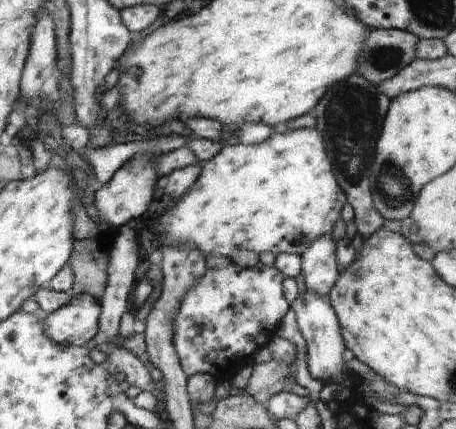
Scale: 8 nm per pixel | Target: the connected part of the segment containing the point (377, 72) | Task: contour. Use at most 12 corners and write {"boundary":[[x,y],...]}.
{"boundary":[[371,28],[358,74],[380,85],[416,58],[407,30]]}

